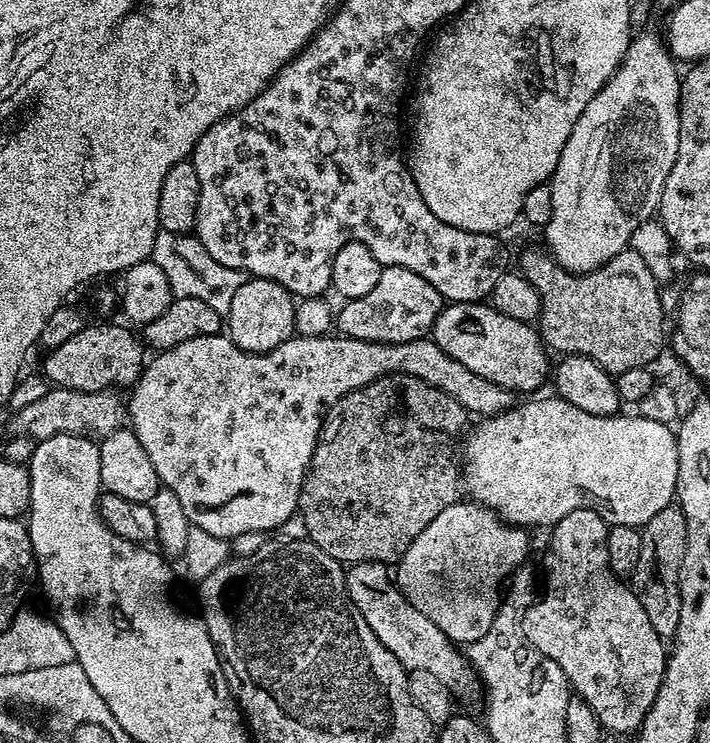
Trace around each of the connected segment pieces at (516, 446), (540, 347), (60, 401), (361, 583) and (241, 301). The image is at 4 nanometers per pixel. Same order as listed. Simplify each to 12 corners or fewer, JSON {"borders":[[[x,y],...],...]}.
{"borders":[[[549,394],[485,416],[462,488],[506,523],[669,507],[675,431]],[[445,303],[430,333],[474,374],[532,392],[550,380],[532,324]],[[52,386],[15,409],[11,431],[37,442],[103,438],[125,427],[116,390]],[[351,565],[350,602],[405,670],[456,698],[481,691],[451,635],[400,593],[389,565]],[[249,278],[226,314],[247,352],[292,339],[297,301],[278,282]]]}

